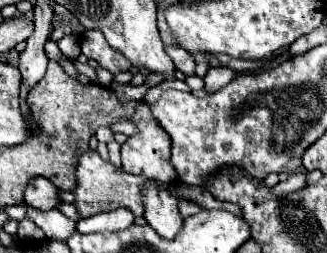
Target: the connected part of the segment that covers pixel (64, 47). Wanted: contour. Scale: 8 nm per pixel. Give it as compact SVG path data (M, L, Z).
M65 33L65 37L63 37L57 45L59 45L59 49L63 51L63 55L67 55L67 57L71 57L71 59L77 59L79 53L81 53L79 43L77 43L75 35L71 35L71 33Z

